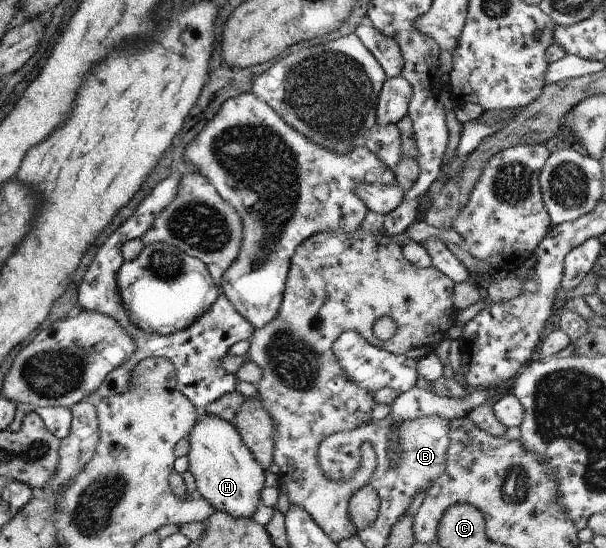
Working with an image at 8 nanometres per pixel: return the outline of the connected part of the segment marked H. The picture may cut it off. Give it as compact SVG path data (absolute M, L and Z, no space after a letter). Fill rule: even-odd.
M202 411L201 417L196 419L195 426L192 427L187 440L190 445L187 454L188 471L195 478L197 491L209 501L216 511L239 516L240 518L251 518L259 505L260 491L264 489L266 471L260 463L257 463L255 456L244 442L238 429L232 422L221 419L217 415L205 414L205 411Z

